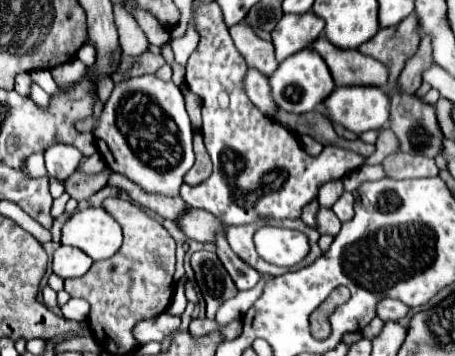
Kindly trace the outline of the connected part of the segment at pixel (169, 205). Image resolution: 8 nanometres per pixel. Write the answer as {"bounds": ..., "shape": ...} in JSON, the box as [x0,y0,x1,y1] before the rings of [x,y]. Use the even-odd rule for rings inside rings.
{"bounds":[109,174,189,220],"shape":[[[111,174],[109,178],[109,186],[115,186],[119,190],[125,190],[129,194],[131,200],[135,200],[141,206],[147,206],[151,210],[155,210],[157,214],[161,214],[163,218],[175,220],[175,216],[183,214],[189,206],[181,196],[157,196],[157,194],[143,194],[143,190],[139,190],[139,186],[133,186],[133,182],[127,182],[127,178],[123,178],[121,174]]]}

